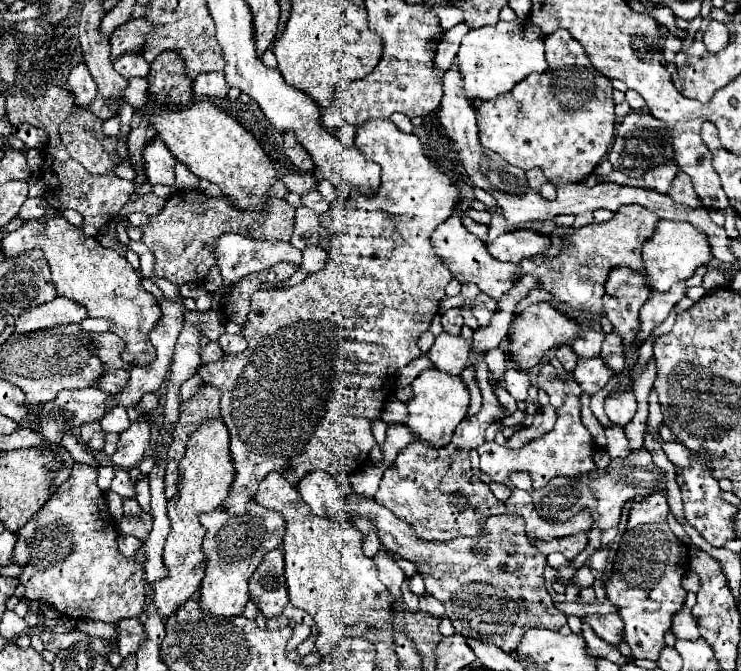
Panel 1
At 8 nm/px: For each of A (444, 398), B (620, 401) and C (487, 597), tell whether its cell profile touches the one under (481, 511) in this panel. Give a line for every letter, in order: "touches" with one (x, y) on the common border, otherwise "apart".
A: touches (445, 444)
B: apart
C: touches (429, 540)

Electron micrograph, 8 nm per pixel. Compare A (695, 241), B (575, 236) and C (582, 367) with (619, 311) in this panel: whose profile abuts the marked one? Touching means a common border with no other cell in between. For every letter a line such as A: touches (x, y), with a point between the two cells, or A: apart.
A: touches (647, 282)
B: touches (606, 279)
C: apart

